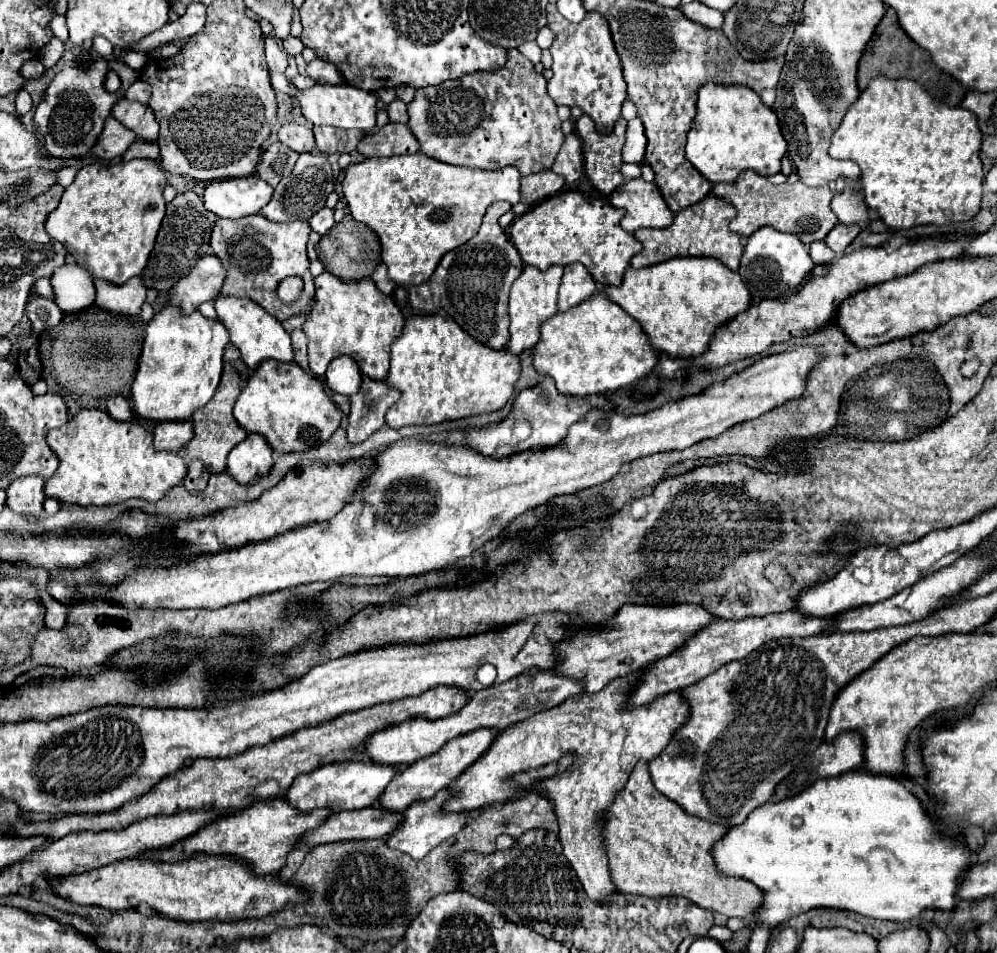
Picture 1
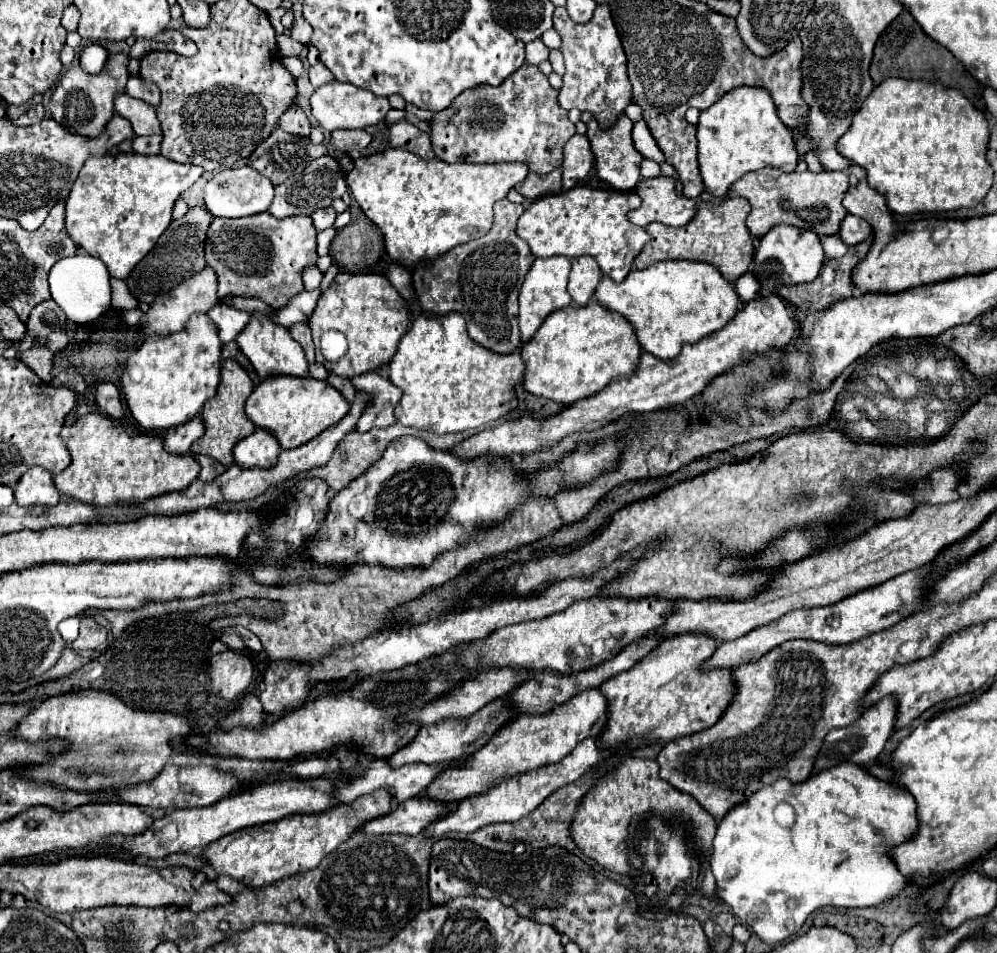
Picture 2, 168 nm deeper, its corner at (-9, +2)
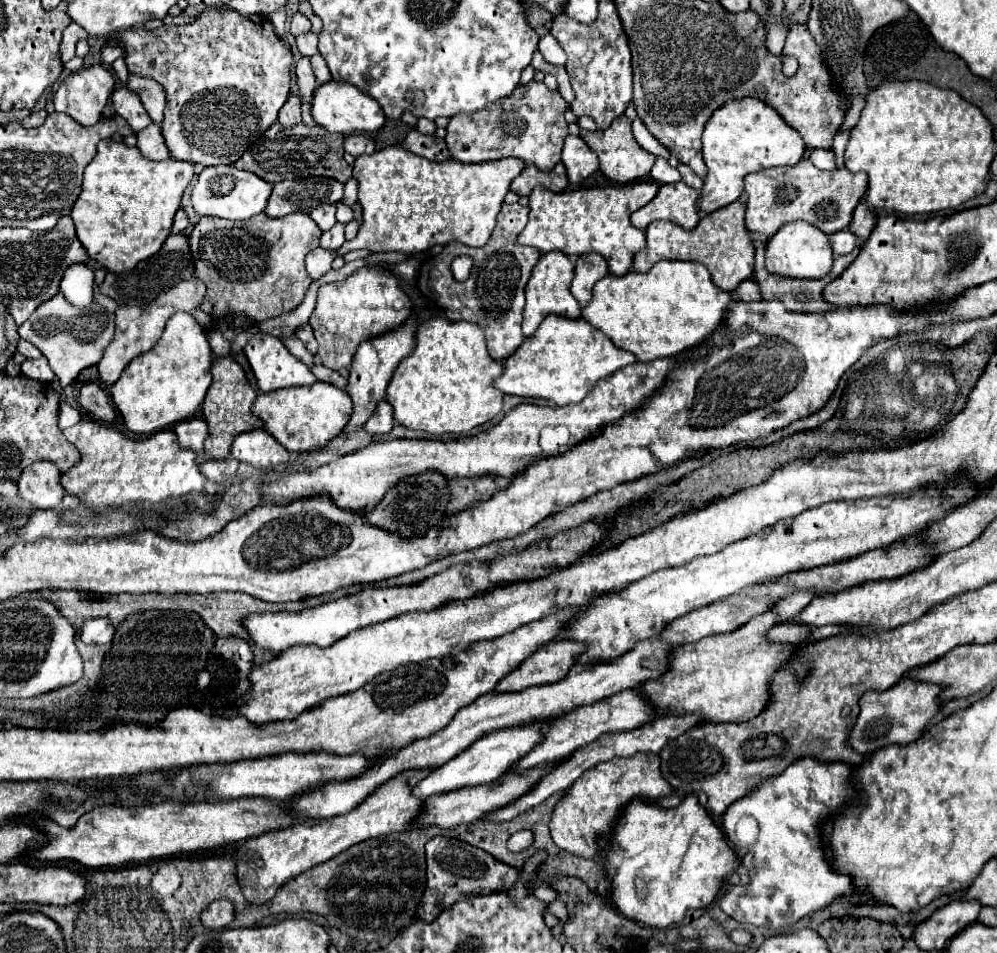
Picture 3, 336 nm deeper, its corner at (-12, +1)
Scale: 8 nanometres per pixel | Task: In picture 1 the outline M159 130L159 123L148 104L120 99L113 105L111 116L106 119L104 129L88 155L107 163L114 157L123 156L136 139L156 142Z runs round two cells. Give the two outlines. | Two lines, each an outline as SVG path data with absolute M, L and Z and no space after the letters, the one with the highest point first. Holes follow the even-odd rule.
M120 99L113 105L111 116L129 128L136 139L156 142L160 127L148 104Z
M110 116L106 119L103 131L88 151L88 155L94 155L99 158L99 161L107 163L114 157L123 156L135 140L136 136L129 128Z

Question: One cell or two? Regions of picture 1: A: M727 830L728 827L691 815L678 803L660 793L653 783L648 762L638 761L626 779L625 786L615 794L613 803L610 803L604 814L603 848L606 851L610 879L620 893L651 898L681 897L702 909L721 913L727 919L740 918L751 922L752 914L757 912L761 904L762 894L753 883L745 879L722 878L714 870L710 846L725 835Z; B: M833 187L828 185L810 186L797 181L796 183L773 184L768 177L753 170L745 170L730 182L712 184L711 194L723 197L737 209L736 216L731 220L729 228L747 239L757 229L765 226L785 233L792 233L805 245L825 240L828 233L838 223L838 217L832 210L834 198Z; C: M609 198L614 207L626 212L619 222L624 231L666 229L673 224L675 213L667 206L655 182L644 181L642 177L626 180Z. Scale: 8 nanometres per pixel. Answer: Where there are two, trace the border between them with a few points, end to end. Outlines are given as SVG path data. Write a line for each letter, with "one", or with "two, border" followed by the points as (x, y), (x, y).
A: one
B: one
C: one

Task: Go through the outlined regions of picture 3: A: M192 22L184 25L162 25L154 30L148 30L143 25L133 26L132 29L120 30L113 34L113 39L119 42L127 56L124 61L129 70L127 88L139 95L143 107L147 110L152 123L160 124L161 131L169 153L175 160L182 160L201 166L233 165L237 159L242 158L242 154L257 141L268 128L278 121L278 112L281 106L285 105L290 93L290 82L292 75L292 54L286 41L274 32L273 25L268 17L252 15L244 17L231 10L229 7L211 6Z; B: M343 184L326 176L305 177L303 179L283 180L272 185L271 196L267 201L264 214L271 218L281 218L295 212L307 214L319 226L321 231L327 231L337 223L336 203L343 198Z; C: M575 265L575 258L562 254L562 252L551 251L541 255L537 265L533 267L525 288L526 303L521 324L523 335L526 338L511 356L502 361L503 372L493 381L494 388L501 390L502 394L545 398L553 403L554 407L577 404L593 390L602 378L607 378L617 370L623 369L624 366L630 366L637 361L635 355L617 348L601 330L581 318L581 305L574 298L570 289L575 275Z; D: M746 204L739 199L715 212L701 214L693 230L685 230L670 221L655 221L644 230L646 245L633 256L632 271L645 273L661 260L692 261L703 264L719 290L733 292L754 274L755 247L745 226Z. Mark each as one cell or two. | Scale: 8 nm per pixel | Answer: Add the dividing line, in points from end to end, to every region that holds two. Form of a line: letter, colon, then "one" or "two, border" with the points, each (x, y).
A: two, border (129, 75), (140, 74), (152, 77), (162, 88), (165, 95), (165, 106), (160, 124)
B: two, border (335, 205), (332, 203), (319, 204), (307, 214)
C: two, border (580, 318), (569, 318), (557, 313), (549, 313), (540, 322), (535, 331), (526, 337)
D: one

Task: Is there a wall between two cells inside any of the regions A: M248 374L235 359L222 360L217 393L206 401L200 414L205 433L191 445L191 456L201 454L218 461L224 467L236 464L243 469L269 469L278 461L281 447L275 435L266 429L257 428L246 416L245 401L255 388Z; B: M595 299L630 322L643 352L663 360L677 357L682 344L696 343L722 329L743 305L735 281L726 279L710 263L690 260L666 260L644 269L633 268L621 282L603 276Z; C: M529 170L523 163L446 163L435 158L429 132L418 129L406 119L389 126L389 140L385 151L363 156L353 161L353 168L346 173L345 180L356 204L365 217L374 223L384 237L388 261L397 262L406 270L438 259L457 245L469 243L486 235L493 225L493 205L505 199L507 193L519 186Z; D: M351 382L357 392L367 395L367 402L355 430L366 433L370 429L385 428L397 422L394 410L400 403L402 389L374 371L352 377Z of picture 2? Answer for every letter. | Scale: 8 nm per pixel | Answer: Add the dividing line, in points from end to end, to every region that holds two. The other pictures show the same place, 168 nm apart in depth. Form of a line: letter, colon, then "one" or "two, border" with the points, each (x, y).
A: two, border (257, 428), (244, 436), (233, 447), (232, 458), (235, 463)
B: one
C: two, border (387, 148), (405, 148), (424, 159), (435, 158)
D: one

